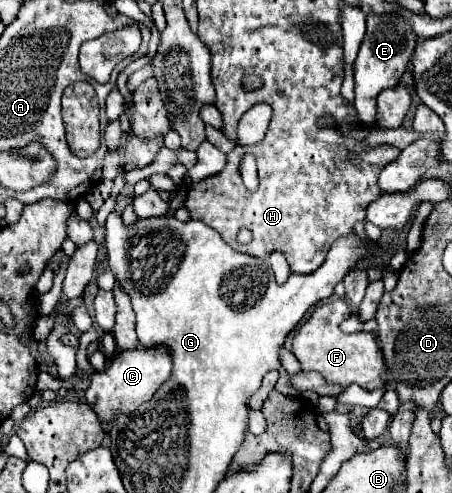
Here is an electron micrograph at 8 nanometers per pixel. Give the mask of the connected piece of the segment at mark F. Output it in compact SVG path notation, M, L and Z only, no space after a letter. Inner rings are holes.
M330 299L320 303L310 319L294 335L294 355L300 361L302 371L318 371L328 383L338 383L344 387L356 383L364 389L384 389L386 363L378 345L378 337L374 331L358 331L352 335L342 333L340 323L350 315L352 309L344 299Z

